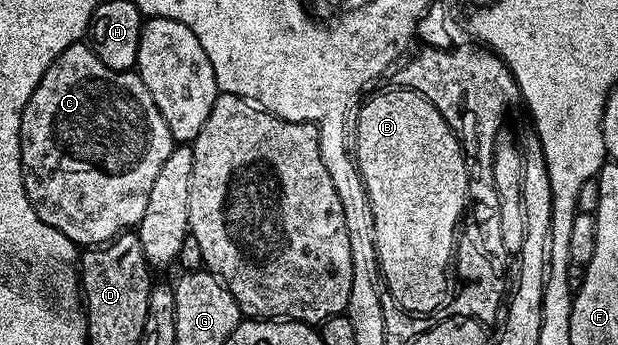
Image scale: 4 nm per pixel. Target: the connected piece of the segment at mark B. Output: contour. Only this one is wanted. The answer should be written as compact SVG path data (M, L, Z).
M394 87L391 90L370 98L361 107L356 121L356 135L353 134L352 137L352 156L368 195L371 211L370 223L374 231L374 256L377 268L380 270L381 280L382 277L386 280L387 290L385 289L385 292L388 294L389 300L396 302L406 313L434 315L446 297L446 288L450 285L450 277L452 281L452 262L456 257L456 238L460 232L460 222L463 220L464 210L468 205L470 176L466 170L466 156L462 154L462 148L456 139L456 135L448 127L447 121L440 115L440 111L432 105L431 101L422 93L413 92L411 89Z

